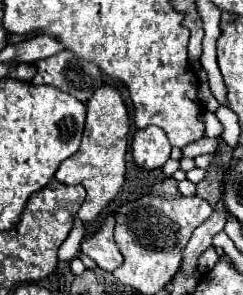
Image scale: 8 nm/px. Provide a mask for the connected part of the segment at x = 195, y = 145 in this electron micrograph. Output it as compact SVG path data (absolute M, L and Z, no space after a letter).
M203 137L203 139L199 139L199 141L193 141L193 143L185 145L185 147L183 147L183 157L193 159L193 157L197 157L197 155L213 153L215 147L217 147L217 141L215 141L215 139L207 139L207 137Z

